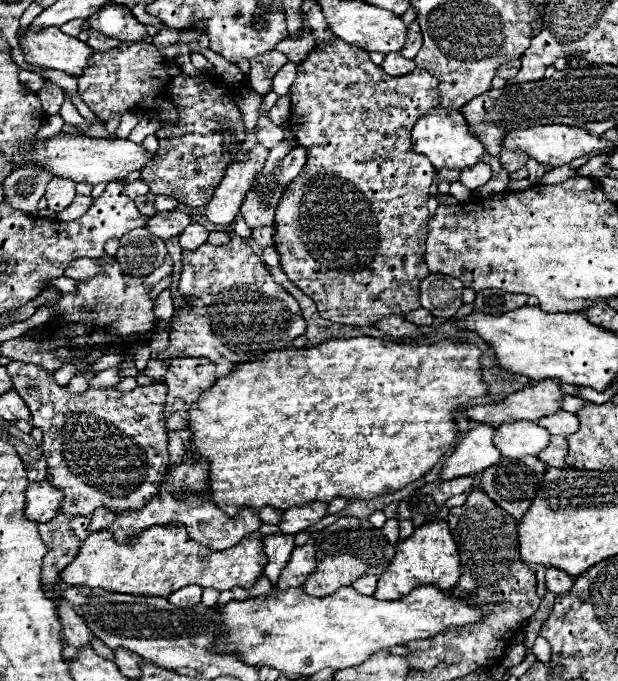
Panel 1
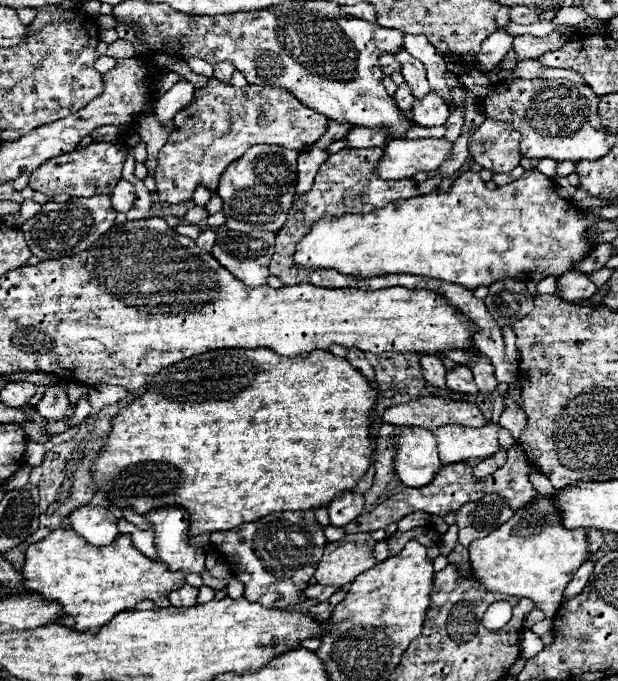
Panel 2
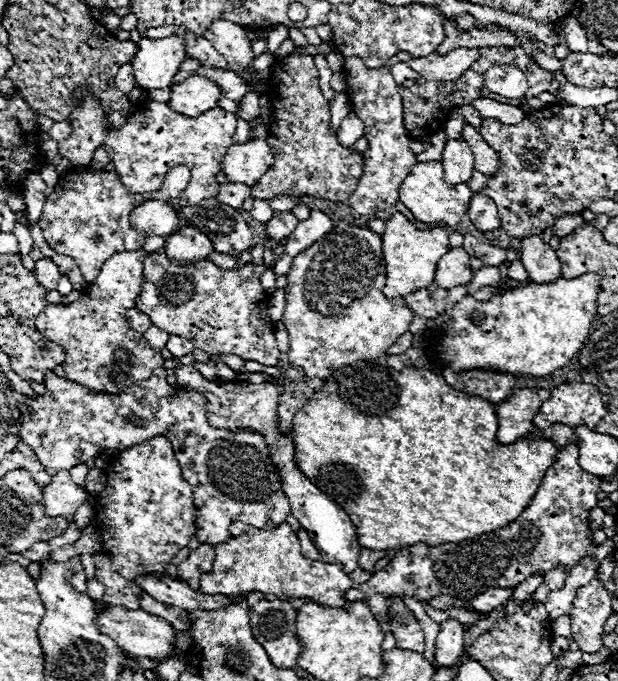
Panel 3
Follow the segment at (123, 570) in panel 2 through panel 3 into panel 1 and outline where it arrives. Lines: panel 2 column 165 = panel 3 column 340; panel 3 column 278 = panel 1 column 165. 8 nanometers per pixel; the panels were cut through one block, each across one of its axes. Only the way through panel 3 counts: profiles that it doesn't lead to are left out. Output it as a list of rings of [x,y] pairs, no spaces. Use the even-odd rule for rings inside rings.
[[[180,524],[150,526],[140,534],[132,536],[128,542],[116,542],[116,538],[106,532],[92,532],[80,546],[76,558],[60,572],[60,580],[68,586],[84,584],[90,588],[104,588],[118,594],[134,596],[160,596],[180,590],[188,584],[198,584],[202,588],[232,590],[236,586],[248,588],[256,578],[262,576],[266,566],[264,544],[254,538],[244,538],[238,546],[228,550],[210,550],[188,538],[186,528]]]

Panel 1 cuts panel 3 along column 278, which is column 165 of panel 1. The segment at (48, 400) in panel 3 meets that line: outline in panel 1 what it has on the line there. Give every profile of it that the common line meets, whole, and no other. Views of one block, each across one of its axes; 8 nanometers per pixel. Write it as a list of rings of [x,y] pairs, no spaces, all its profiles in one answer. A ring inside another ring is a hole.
[[[186,454],[182,464],[176,466],[172,472],[166,472],[160,492],[142,510],[120,512],[120,518],[106,530],[110,530],[118,540],[126,540],[140,530],[146,530],[148,526],[164,526],[168,522],[180,522],[188,526],[190,538],[196,538],[196,542],[204,542],[204,546],[212,546],[214,550],[226,550],[228,546],[236,546],[240,538],[250,536],[262,526],[262,520],[250,508],[240,510],[236,518],[224,516],[224,512],[212,502],[212,496],[208,492],[208,462],[196,462],[190,458],[190,454]]]

